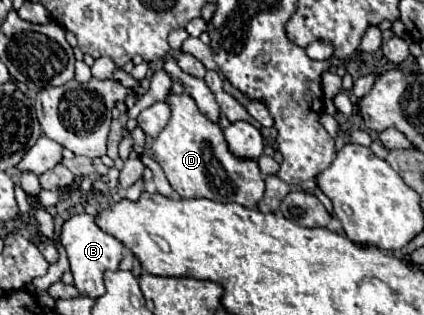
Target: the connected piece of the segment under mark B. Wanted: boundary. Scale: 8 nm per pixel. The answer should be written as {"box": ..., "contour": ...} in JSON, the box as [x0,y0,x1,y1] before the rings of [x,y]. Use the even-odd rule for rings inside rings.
{"box":[59,213,123,297],"contour":[[[77,213],[73,215],[69,221],[63,223],[59,239],[67,251],[69,263],[71,263],[71,273],[75,279],[75,287],[79,289],[81,295],[87,297],[101,297],[105,293],[105,283],[103,283],[103,273],[109,269],[119,269],[119,263],[123,259],[123,243],[117,241],[115,237],[111,237],[109,233],[105,233],[97,223],[95,223],[95,215],[89,213]]]}

